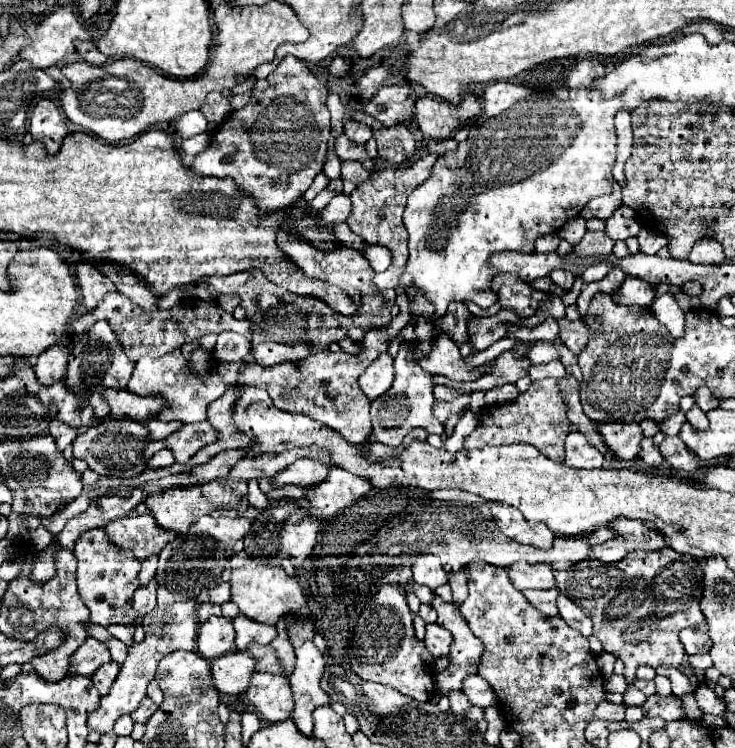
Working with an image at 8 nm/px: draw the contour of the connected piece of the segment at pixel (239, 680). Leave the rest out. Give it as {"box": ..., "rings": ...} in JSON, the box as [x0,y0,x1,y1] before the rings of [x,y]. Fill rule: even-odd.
{"box":[210,652,254,696],"rings":[[[228,652],[212,660],[210,678],[214,688],[226,696],[238,696],[246,690],[250,682],[250,674],[254,674],[254,658],[240,652]]]}

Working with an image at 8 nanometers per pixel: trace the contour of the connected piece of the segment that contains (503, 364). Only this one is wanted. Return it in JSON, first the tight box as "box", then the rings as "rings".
{"box":[433,350,530,394],"rings":[[[506,350],[506,352],[500,354],[500,362],[494,364],[492,372],[486,374],[484,378],[480,378],[480,380],[457,382],[440,375],[434,375],[433,380],[435,385],[446,385],[471,394],[476,390],[484,390],[486,392],[490,388],[496,388],[496,386],[502,386],[502,384],[508,384],[508,382],[516,382],[518,378],[526,376],[528,368],[530,368],[530,360],[528,358],[516,360],[514,354],[510,354],[510,350]]]}

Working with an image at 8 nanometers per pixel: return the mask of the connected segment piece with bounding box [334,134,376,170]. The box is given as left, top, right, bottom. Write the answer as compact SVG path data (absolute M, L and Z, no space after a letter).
M344 134L336 140L334 148L336 148L336 154L338 154L338 158L340 158L342 162L346 162L346 160L356 160L356 162L360 162L362 166L366 166L366 168L370 168L370 170L374 170L374 166L376 166L376 162L374 162L372 158L368 158L364 146L352 144Z

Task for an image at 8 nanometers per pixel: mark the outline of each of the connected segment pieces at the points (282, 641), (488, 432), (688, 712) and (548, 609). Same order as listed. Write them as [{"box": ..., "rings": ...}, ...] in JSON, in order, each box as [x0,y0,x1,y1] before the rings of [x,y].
[{"box":[270,618,296,678],"rings":[[[284,618],[276,624],[276,628],[278,628],[278,636],[272,640],[270,646],[274,648],[278,660],[280,660],[282,668],[284,668],[284,676],[290,678],[290,674],[294,672],[296,656],[294,656],[294,648],[292,648],[292,644],[288,642],[288,634],[286,634],[286,622],[284,622]]]},{"box":[466,378,570,462],"rings":[[[544,378],[532,382],[530,388],[520,394],[514,402],[484,406],[478,414],[478,426],[466,438],[466,448],[484,448],[484,446],[500,446],[500,444],[532,444],[544,456],[564,462],[564,438],[570,432],[570,422],[566,418],[566,406],[558,392],[556,378]]]},{"box":[682,694,703,721],"rings":[[[685,694],[682,697],[682,702],[685,710],[685,719],[690,719],[689,721],[699,721],[693,719],[701,719],[703,714],[699,710],[694,694]]]},{"box":[524,588,558,618],"rings":[[[556,588],[554,590],[524,590],[524,596],[544,616],[548,616],[548,618],[558,616],[558,608],[556,608],[558,590]]]}]

